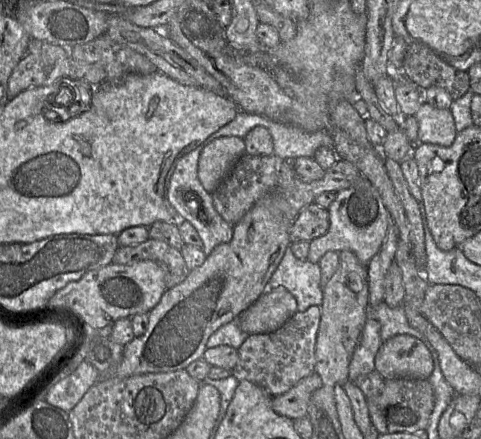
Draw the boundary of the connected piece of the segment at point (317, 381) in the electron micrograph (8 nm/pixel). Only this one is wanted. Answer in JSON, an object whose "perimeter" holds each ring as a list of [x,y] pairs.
{"perimeter":[[[317,372],[301,379],[284,394],[272,397],[272,409],[279,415],[292,420],[308,416],[310,397],[322,386],[322,380]]]}

